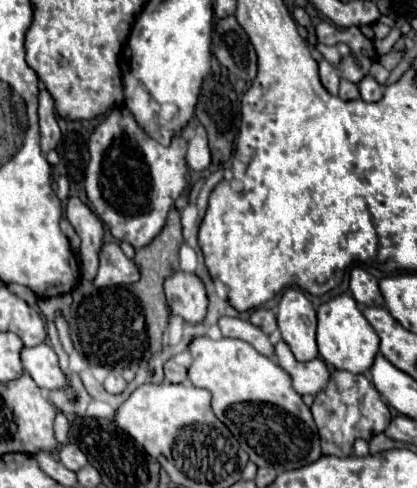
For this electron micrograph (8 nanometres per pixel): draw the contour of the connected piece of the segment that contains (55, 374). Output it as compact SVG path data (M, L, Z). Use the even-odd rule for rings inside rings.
M39 344L33 348L23 348L21 362L25 372L35 380L39 388L61 390L67 386L67 378L59 368L57 354L49 344Z

